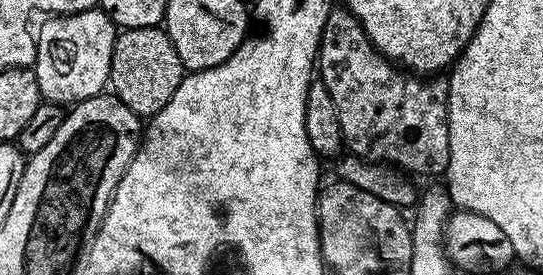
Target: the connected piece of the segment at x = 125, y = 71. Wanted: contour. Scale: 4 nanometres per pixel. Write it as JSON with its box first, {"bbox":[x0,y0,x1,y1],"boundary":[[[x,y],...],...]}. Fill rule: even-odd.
{"bbox":[110,27,186,119],"boundary":[[[138,27],[117,32],[110,59],[110,89],[118,100],[126,103],[126,107],[142,119],[152,118],[166,107],[166,103],[170,103],[170,95],[178,91],[178,83],[182,83],[184,76],[186,70],[182,59],[178,59],[178,51],[174,51],[174,43],[170,43],[163,28]]]}

